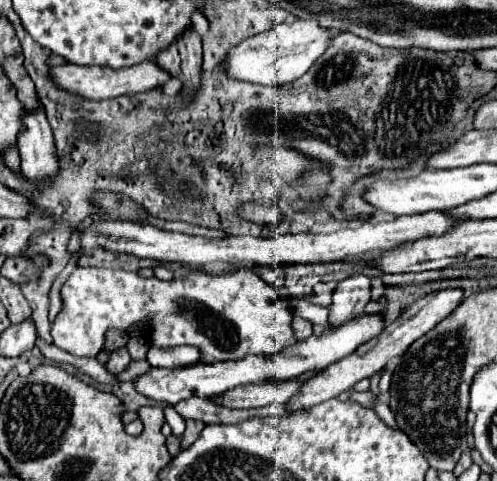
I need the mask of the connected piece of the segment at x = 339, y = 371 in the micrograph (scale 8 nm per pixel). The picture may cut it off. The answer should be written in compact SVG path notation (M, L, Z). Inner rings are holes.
M440 290L434 294L424 296L422 300L414 302L410 308L406 308L400 318L392 324L386 326L386 330L382 330L382 334L378 334L378 338L364 342L362 346L358 346L358 350L354 350L354 354L348 354L346 358L342 358L340 362L330 364L328 368L316 372L316 376L312 376L310 380L304 382L302 390L298 390L298 394L294 394L294 398L290 398L290 402L286 402L286 414L294 414L294 412L304 412L312 406L318 406L330 398L340 396L342 392L352 390L352 386L356 382L360 382L360 378L370 378L372 374L380 372L392 358L402 356L406 352L406 348L418 338L424 336L428 330L432 330L440 320L444 320L462 300L462 290Z

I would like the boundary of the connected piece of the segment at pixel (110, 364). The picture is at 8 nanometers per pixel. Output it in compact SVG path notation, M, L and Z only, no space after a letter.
M118 348L118 350L114 350L112 354L110 354L110 358L108 358L108 362L106 362L106 368L112 372L112 374L118 374L118 372L122 372L122 370L126 370L126 366L130 364L130 354L128 354L128 350L126 348Z

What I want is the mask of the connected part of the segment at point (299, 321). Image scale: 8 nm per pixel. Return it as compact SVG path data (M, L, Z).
M294 316L294 322L292 322L292 328L294 328L294 338L300 342L300 340L306 340L312 336L312 324L304 318L298 318Z

